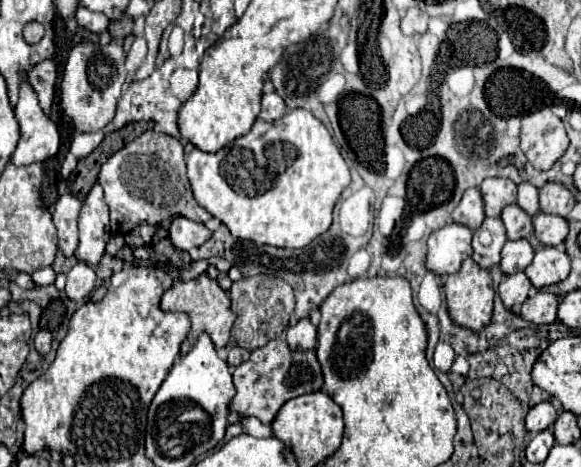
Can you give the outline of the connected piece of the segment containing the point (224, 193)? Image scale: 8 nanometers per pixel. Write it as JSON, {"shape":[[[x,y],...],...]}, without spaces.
{"shape":[[[266,93],[262,97],[260,119],[256,119],[250,133],[234,139],[216,153],[206,153],[192,147],[186,153],[186,169],[190,189],[198,205],[204,207],[212,217],[220,219],[234,237],[260,245],[300,249],[312,243],[332,225],[332,209],[340,193],[350,185],[350,169],[334,145],[328,129],[310,111],[292,109],[286,115],[284,113],[284,99],[278,93]]]}

